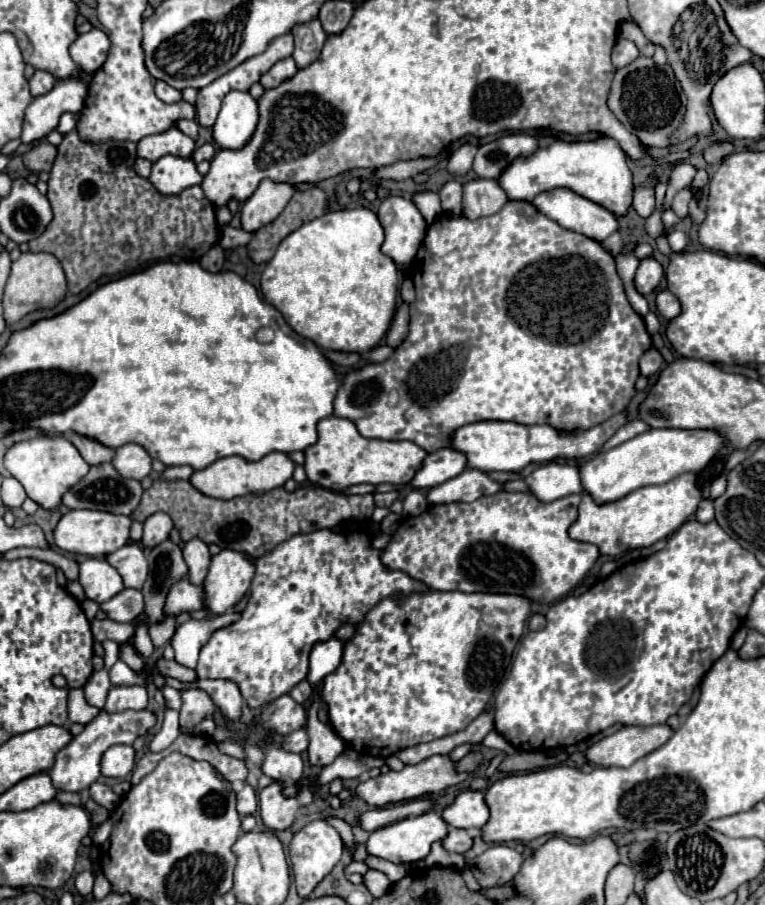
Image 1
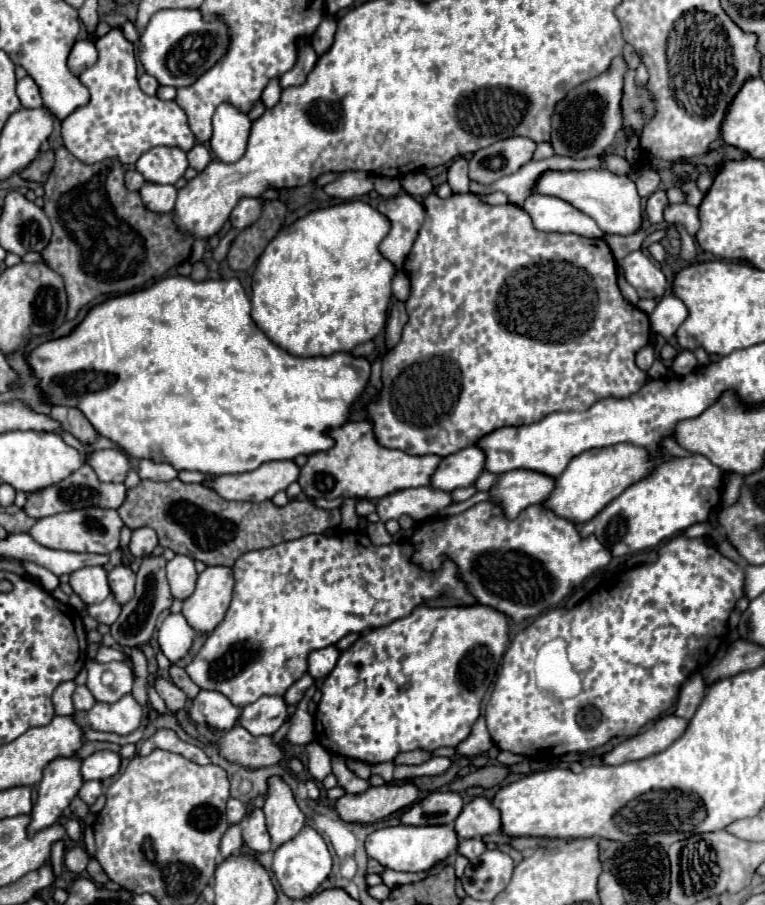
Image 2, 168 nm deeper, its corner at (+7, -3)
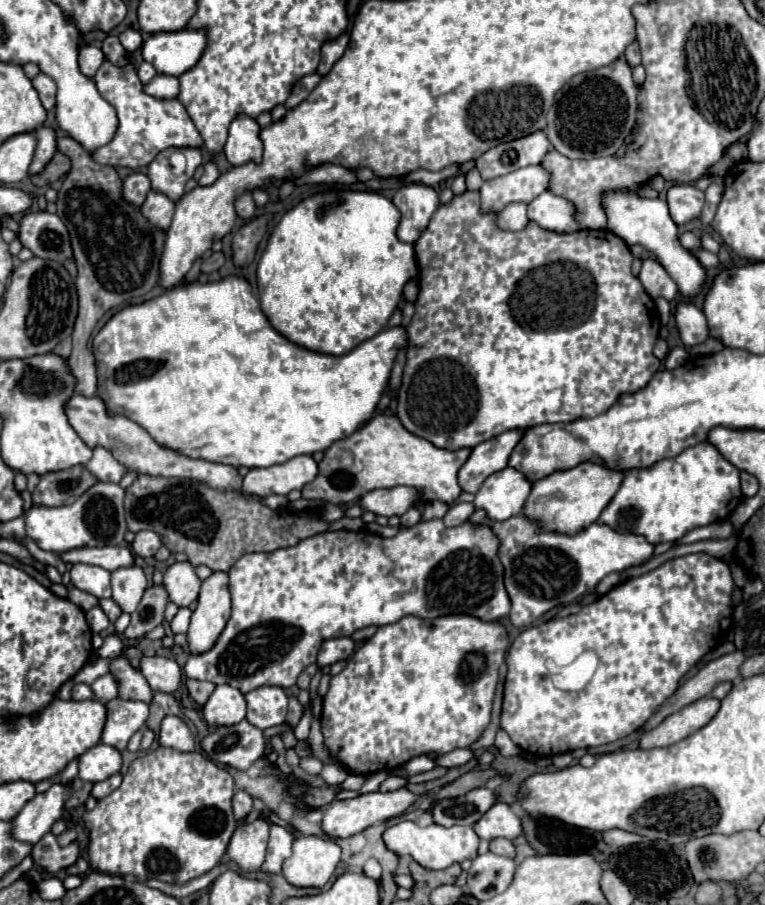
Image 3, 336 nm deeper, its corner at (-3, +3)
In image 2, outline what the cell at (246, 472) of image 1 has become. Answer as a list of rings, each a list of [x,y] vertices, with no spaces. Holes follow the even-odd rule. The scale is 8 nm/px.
[[[293,460],[265,462],[253,472],[215,476],[205,486],[217,490],[225,500],[263,502],[271,500],[277,492],[285,490],[291,482],[297,482],[299,466]]]

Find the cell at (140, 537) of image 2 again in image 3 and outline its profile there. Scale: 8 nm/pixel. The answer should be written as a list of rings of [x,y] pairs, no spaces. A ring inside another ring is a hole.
[[[141,530],[141,532],[135,534],[135,540],[133,540],[131,546],[133,546],[137,556],[153,558],[155,552],[161,548],[161,538],[153,530]]]

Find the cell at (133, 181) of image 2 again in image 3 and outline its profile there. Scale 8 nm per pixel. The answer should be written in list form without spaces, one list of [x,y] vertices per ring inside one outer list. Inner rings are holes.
[[[133,172],[131,176],[127,176],[127,178],[123,180],[123,196],[125,196],[125,200],[131,202],[131,204],[141,206],[149,190],[151,190],[151,180],[149,180],[149,176],[143,174],[143,172]]]

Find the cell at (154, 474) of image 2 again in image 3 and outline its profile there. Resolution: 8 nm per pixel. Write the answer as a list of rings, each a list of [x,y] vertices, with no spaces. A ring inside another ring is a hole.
[[[71,396],[65,402],[65,414],[69,424],[73,426],[73,430],[81,436],[81,440],[95,448],[95,446],[103,446],[103,448],[111,448],[111,454],[115,454],[115,458],[119,462],[123,462],[127,466],[127,470],[137,470],[141,474],[149,474],[149,476],[175,476],[175,478],[191,478],[191,480],[199,480],[207,486],[219,488],[219,490],[239,490],[241,488],[241,476],[237,474],[237,470],[233,466],[227,464],[215,464],[215,462],[207,462],[207,460],[191,460],[185,458],[173,450],[161,448],[145,428],[141,428],[137,422],[129,420],[127,416],[107,416],[105,404],[99,396],[95,398],[85,398],[85,396]]]

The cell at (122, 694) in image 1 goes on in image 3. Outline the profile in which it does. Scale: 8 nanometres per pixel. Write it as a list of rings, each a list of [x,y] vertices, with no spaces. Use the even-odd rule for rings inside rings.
[[[115,698],[105,706],[107,706],[107,722],[103,728],[101,742],[117,750],[125,750],[129,738],[145,726],[149,716],[149,704]]]

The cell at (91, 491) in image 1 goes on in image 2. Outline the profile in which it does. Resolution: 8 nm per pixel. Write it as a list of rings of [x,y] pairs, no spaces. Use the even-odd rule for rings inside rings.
[[[83,464],[79,470],[75,470],[69,478],[61,480],[59,484],[29,492],[27,502],[23,506],[23,512],[31,518],[45,518],[45,516],[53,516],[53,514],[59,514],[59,512],[85,508],[85,506],[93,506],[93,504],[101,504],[101,508],[119,508],[125,500],[125,494],[127,494],[125,484],[99,482],[95,472],[89,468],[89,464]]]

